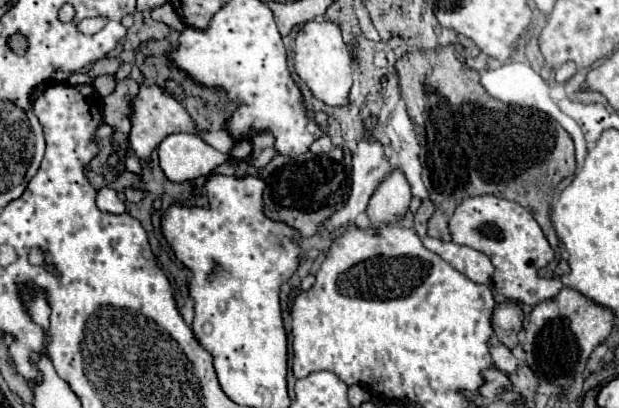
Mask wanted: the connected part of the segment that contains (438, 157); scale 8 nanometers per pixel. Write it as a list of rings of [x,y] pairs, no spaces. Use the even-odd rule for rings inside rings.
[[[443,45],[433,51],[411,51],[405,53],[397,63],[399,89],[401,97],[407,105],[407,113],[413,121],[419,145],[421,145],[421,165],[423,165],[423,183],[437,205],[437,211],[429,219],[429,237],[437,237],[441,241],[451,241],[447,221],[453,215],[455,207],[473,195],[491,193],[509,201],[517,201],[527,211],[533,211],[539,227],[549,239],[551,247],[559,255],[559,239],[549,219],[551,211],[551,193],[561,179],[575,173],[575,147],[571,135],[549,115],[537,109],[523,109],[517,105],[507,105],[495,97],[491,97],[483,85],[479,83],[479,71],[471,69],[463,61],[461,45]]]

